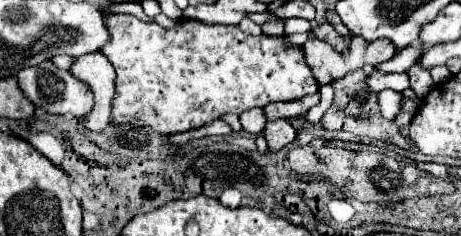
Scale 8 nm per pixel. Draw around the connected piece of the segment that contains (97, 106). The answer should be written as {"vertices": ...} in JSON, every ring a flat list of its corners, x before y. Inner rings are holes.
{"vertices":[[91,53,77,57,71,73,85,81,94,95,93,113,85,117,85,127,89,131,105,129,111,119,111,103,115,97,115,69,103,53]]}

